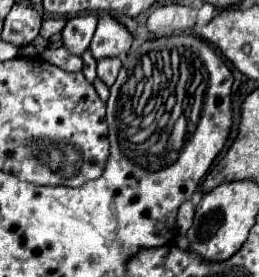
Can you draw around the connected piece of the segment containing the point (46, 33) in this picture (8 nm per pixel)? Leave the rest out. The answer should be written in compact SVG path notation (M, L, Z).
M65 17L45 18L42 22L40 35L45 39L49 39L55 33L61 32L64 26L66 25L66 22L67 22L67 18Z

